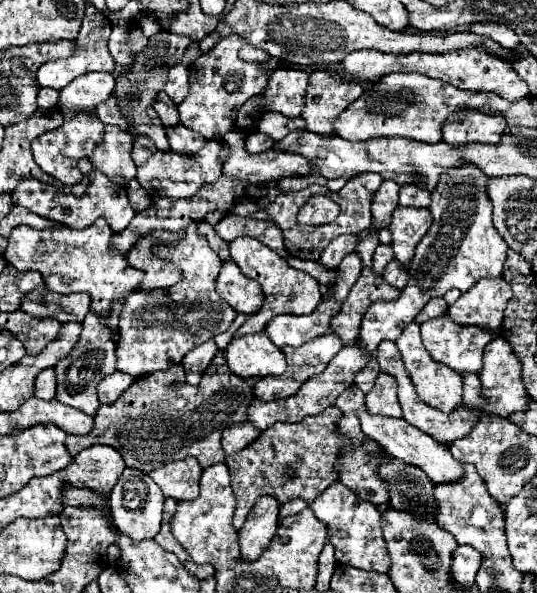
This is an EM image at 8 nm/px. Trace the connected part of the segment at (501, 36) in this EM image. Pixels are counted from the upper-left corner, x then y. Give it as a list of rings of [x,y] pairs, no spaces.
[[[495,21],[473,23],[473,25],[471,25],[471,31],[477,33],[477,35],[483,35],[483,37],[493,39],[495,43],[499,43],[499,45],[505,47],[505,49],[511,49],[511,47],[519,45],[519,39],[517,39],[515,31],[509,29],[509,27],[503,25],[503,23],[495,23]]]

